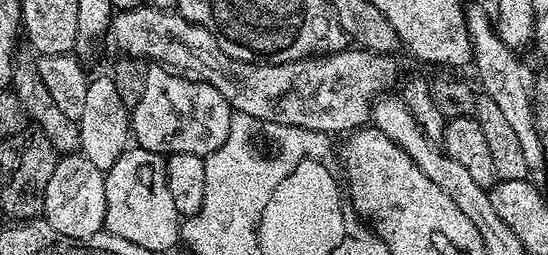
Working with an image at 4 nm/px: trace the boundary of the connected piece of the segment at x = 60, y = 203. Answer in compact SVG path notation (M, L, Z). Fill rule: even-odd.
M80 152L59 157L45 188L43 219L54 231L72 239L90 239L103 231L106 214L105 173Z

